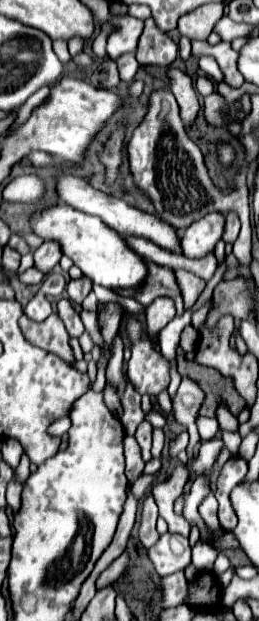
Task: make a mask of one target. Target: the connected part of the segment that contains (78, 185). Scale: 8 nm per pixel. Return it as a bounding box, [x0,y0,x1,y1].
[58,175,182,253]

